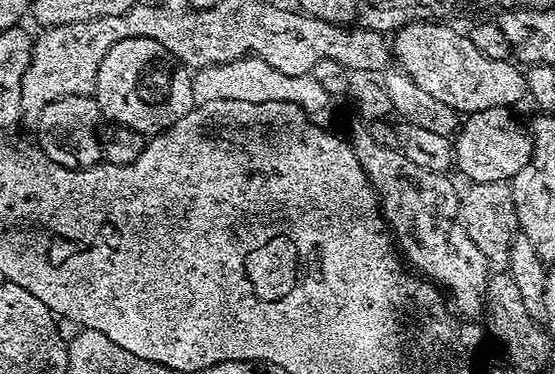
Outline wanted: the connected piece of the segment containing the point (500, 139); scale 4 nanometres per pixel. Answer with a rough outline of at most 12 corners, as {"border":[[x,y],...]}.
{"border":[[508,108],[464,118],[456,168],[472,184],[512,182],[533,139]]}

